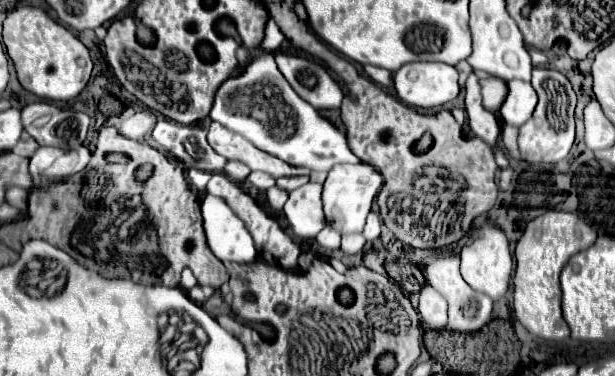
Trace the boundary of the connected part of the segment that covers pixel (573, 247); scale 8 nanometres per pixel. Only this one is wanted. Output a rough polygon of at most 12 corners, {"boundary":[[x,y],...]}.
{"boundary":[[547,210],[517,242],[513,314],[565,340],[559,274],[597,230]]}

